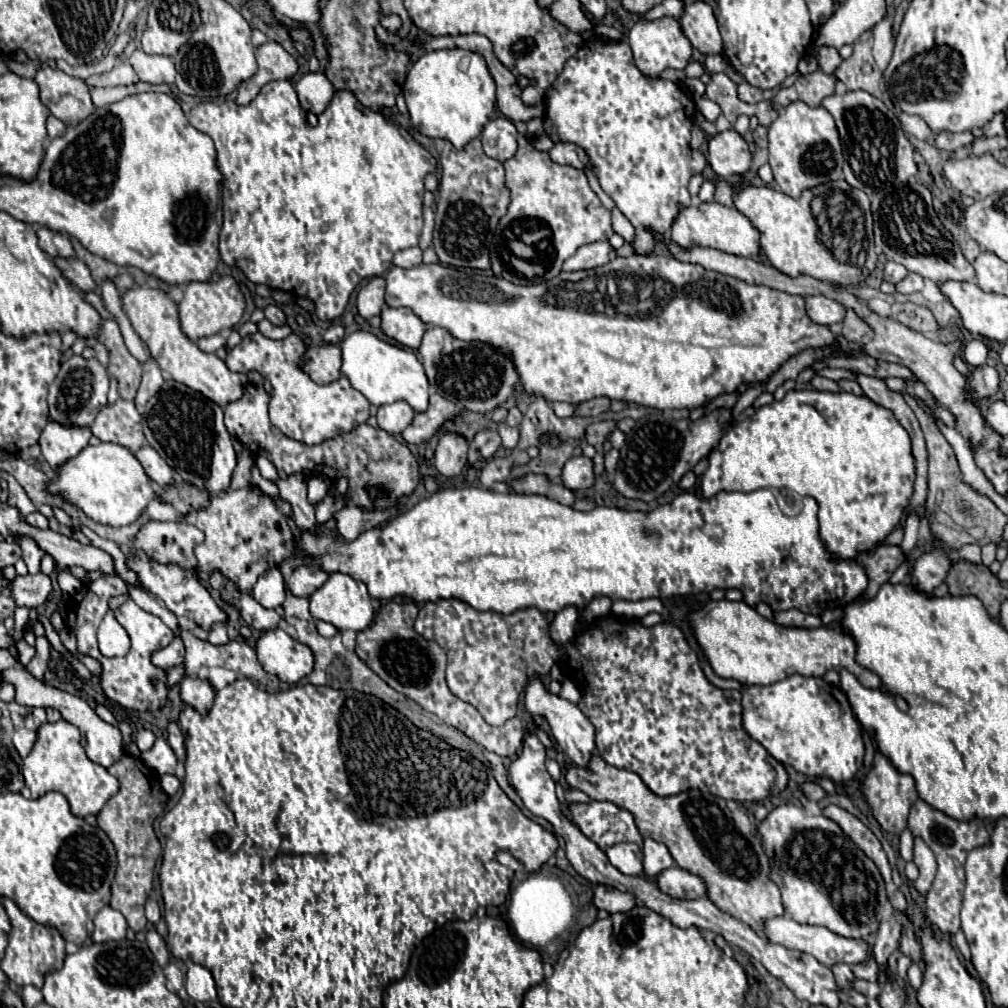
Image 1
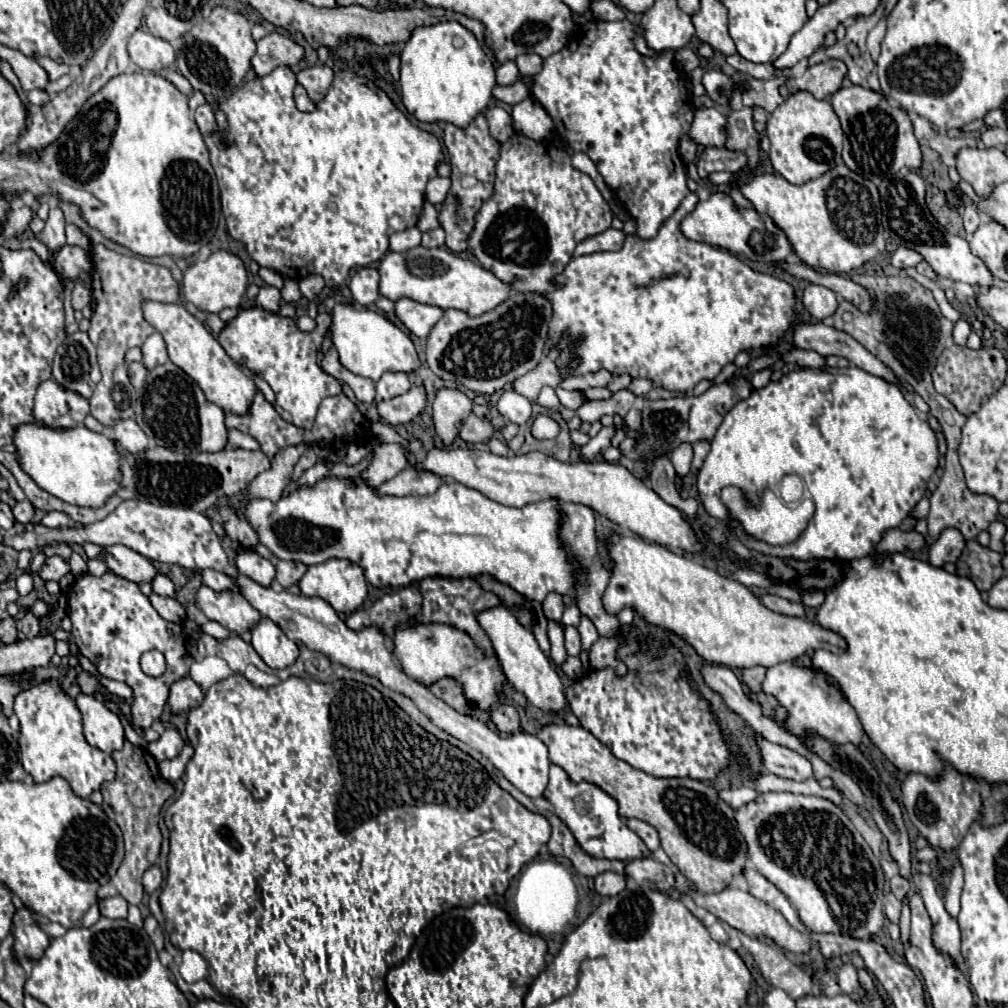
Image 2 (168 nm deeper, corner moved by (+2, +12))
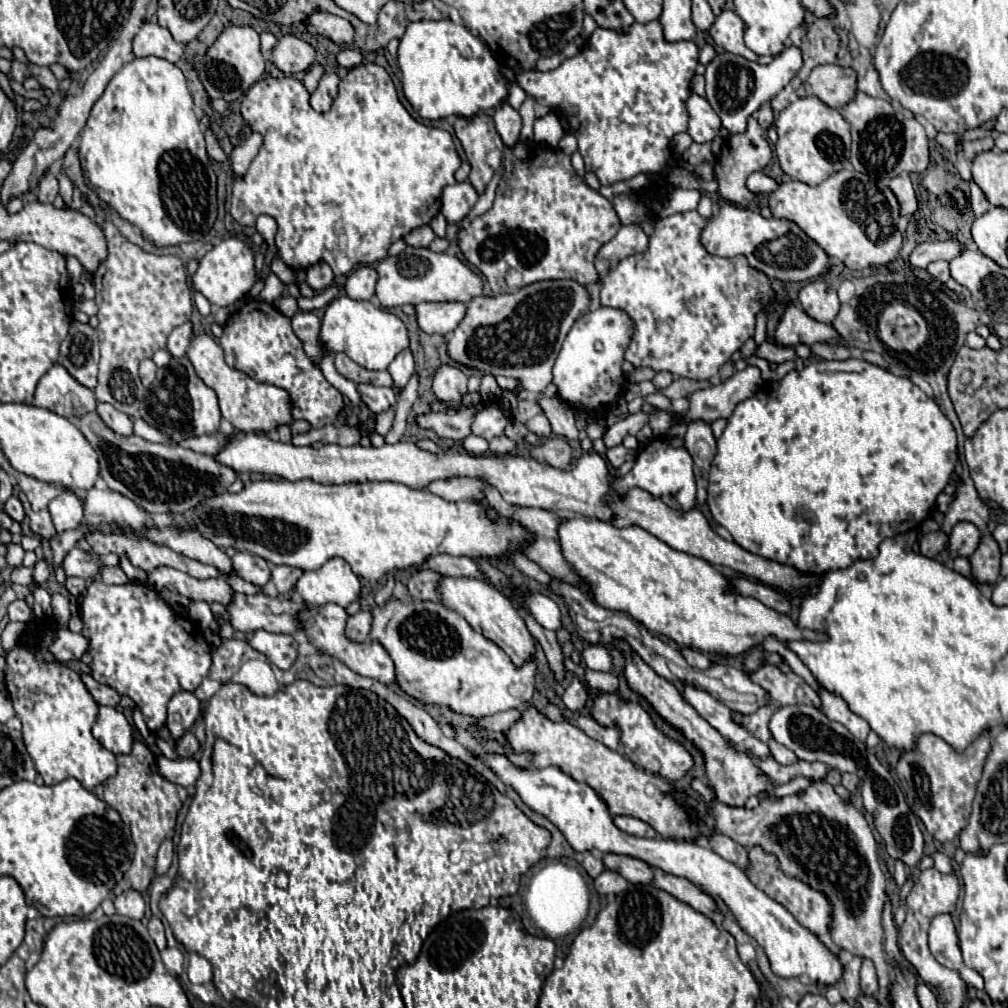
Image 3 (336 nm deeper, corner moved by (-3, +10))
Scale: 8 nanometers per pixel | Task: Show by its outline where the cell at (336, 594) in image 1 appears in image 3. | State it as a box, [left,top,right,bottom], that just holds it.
[295,557,361,607]

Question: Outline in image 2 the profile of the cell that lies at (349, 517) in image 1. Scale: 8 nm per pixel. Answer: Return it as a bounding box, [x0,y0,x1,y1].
[378,469,444,495]

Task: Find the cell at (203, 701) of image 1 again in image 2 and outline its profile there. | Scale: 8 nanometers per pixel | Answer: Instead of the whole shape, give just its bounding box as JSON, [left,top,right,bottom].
[168,677,204,713]

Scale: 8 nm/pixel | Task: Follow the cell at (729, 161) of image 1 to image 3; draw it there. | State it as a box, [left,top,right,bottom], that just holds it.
[687,95,721,143]

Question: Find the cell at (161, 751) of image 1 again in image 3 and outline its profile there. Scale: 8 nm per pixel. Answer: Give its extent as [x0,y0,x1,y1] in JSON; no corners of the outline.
[175,733,199,757]

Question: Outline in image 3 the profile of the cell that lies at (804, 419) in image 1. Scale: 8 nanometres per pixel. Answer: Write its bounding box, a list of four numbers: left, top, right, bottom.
[707,359,957,575]

